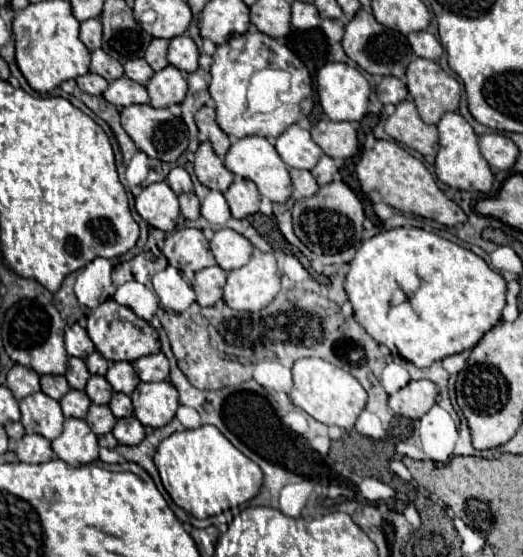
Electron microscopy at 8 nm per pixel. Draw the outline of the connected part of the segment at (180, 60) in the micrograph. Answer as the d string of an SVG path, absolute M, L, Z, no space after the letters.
M179 35L179 37L173 37L169 41L167 61L173 67L177 67L179 71L183 71L183 73L195 71L199 67L197 59L199 59L199 49L189 35Z

